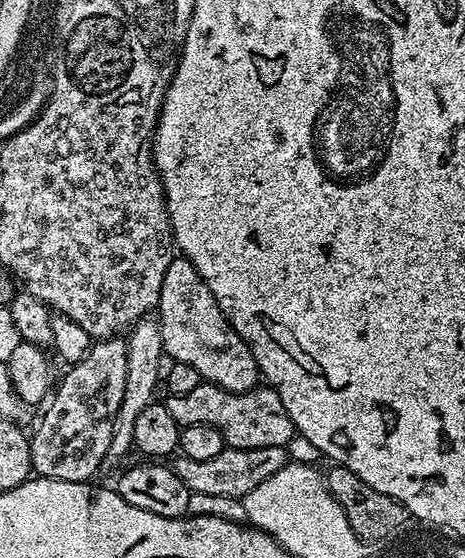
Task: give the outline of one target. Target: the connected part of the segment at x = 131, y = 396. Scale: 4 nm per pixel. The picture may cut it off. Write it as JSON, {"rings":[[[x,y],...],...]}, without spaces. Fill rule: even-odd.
{"rings":[[[157,318],[142,319],[136,326],[130,328],[125,341],[128,353],[128,377],[124,380],[124,401],[120,403],[119,412],[116,413],[115,425],[112,426],[111,444],[106,455],[105,462],[110,465],[120,462],[126,454],[131,454],[134,446],[136,417],[140,417],[140,412],[148,409],[148,405],[153,403],[152,385],[155,385],[164,375],[164,362],[162,363],[164,352]]]}

